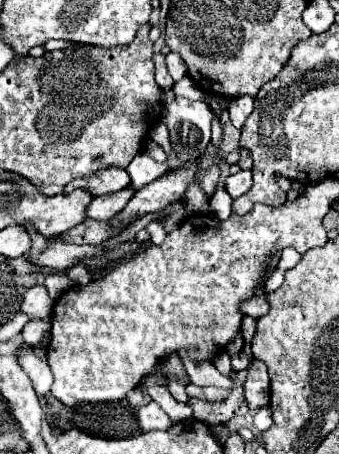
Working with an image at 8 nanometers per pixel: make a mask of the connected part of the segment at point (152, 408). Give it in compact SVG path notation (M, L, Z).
M153 400L143 404L139 408L137 416L139 416L139 424L141 424L141 428L145 432L149 432L149 430L167 430L173 424L169 420L169 416L163 412L163 408L157 402L153 402Z

